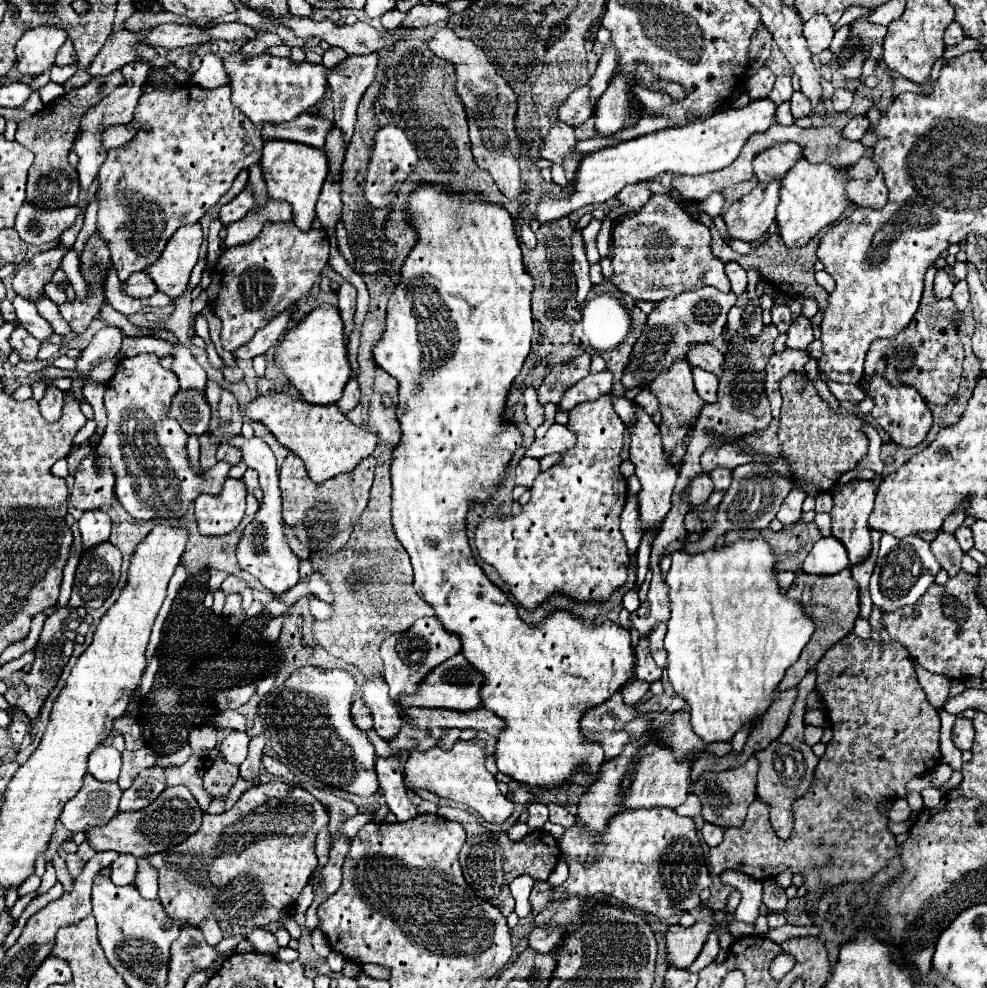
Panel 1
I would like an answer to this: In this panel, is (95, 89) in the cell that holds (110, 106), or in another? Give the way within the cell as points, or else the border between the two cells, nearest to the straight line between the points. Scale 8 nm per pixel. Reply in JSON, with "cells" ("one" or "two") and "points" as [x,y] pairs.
{"cells":"two","points":[[78,130],[81,130],[81,119],[89,109],[98,105],[105,97],[114,92],[117,87],[124,85],[125,78],[122,76],[121,70]]}

